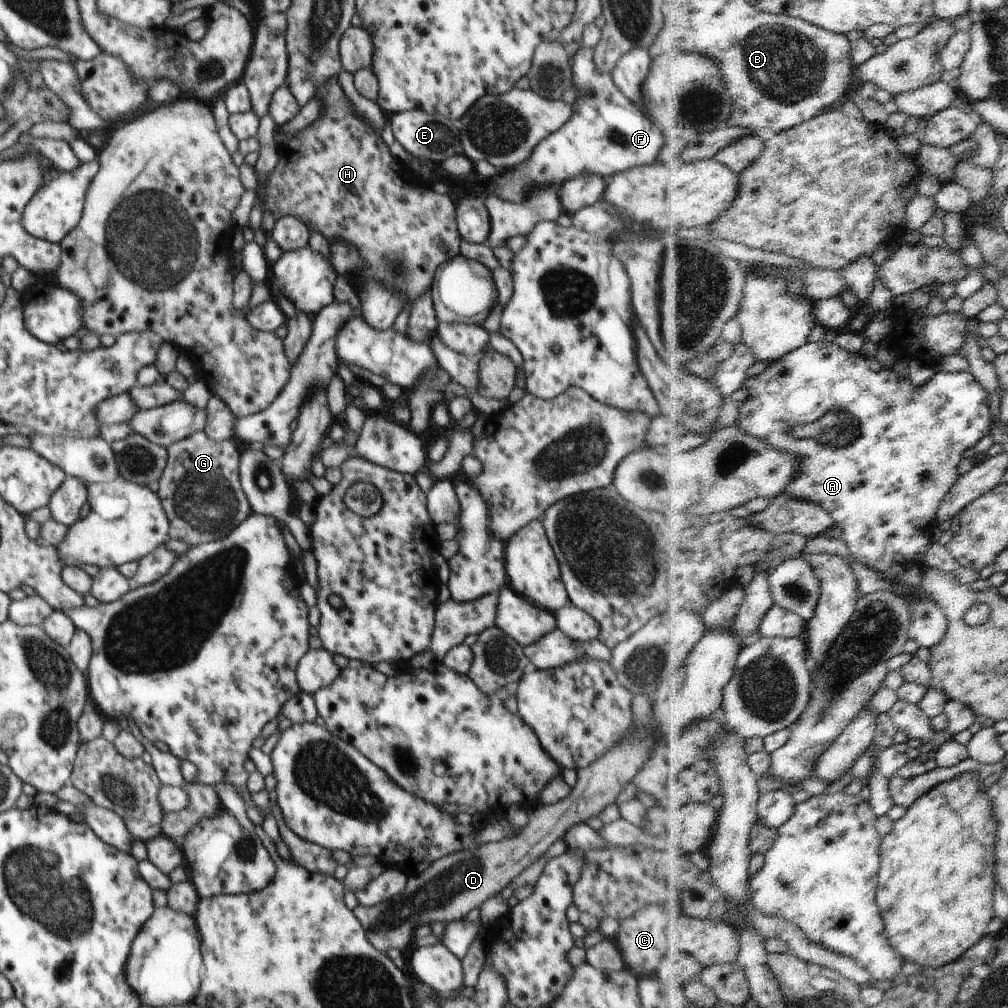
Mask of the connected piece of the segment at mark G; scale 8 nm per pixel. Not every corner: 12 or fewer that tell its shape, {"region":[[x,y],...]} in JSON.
{"region":[[233,439],[167,447],[170,539],[223,539],[252,514]]}

